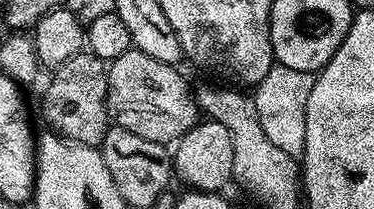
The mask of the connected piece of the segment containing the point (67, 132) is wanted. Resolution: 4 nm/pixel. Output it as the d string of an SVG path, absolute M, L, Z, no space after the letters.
M84 52L73 56L50 75L47 95L43 98L43 114L54 133L82 146L102 147L109 129L107 116L107 66L97 55Z

